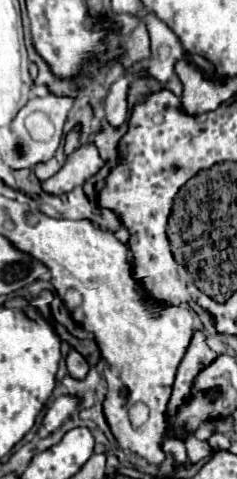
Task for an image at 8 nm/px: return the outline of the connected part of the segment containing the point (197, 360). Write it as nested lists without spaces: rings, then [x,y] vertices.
[[[196,332],[194,338],[192,338],[192,344],[188,346],[186,350],[186,356],[182,358],[180,362],[180,368],[178,368],[178,374],[176,374],[176,382],[174,382],[174,392],[172,392],[172,398],[170,398],[170,404],[168,404],[168,412],[174,414],[176,408],[188,400],[190,396],[190,388],[192,388],[192,380],[196,378],[196,374],[206,366],[210,364],[212,360],[216,358],[216,354],[208,348],[208,344],[204,342],[204,334],[202,332]]]

